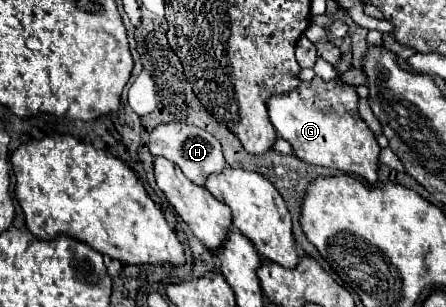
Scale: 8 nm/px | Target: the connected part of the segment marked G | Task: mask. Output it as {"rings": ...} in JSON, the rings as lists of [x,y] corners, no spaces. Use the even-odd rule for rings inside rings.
{"rings":[[[315,78],[311,82],[303,82],[293,92],[269,98],[267,108],[271,124],[275,126],[277,134],[281,134],[281,138],[291,142],[297,158],[307,164],[359,176],[365,178],[369,184],[375,184],[381,146],[377,144],[377,138],[369,130],[365,120],[359,116],[357,104],[359,96],[355,86]]]}

